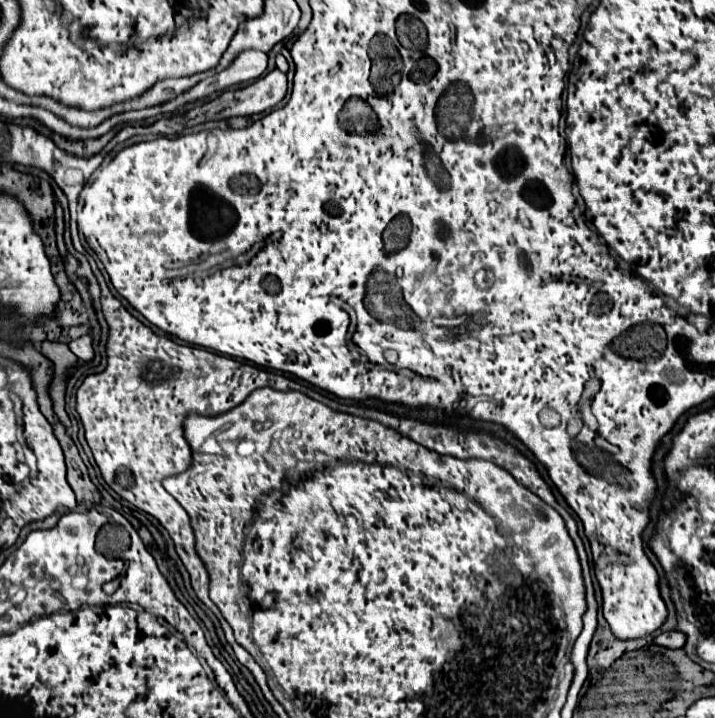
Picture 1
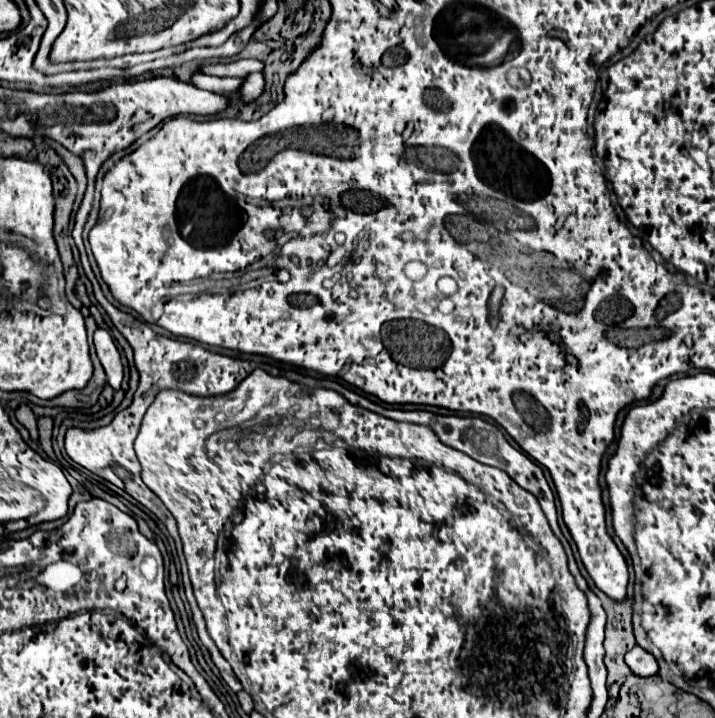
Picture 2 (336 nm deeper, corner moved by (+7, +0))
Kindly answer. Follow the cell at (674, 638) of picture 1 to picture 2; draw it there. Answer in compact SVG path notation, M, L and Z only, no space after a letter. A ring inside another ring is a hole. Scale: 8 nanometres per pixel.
M634 646L626 654L626 664L628 664L630 672L634 676L640 676L640 678L648 678L648 676L654 676L658 672L656 658L652 654L648 654L646 650L642 650L640 646Z

